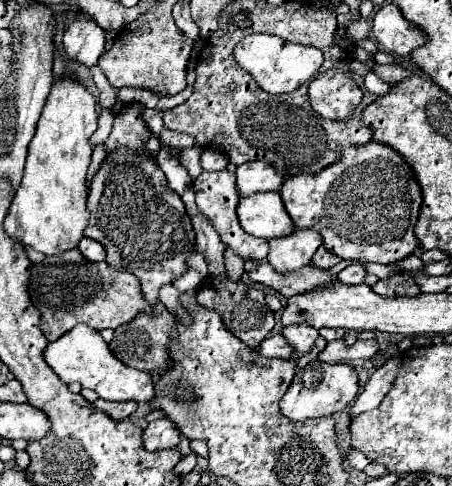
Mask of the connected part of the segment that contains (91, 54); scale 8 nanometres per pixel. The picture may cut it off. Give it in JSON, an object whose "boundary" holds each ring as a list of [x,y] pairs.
{"boundary":[[[76,19],[64,31],[64,49],[68,59],[92,67],[104,53],[104,29],[92,19]]]}

